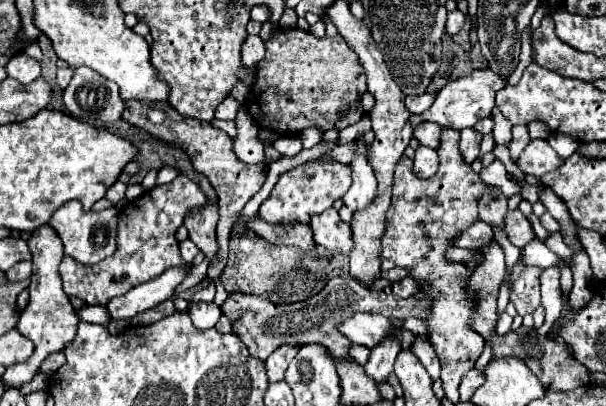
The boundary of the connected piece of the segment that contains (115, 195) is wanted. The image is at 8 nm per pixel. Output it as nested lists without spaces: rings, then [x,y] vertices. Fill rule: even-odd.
[[[118,180],[107,190],[105,198],[112,204],[117,204],[121,199],[125,198],[126,187],[125,183]]]

